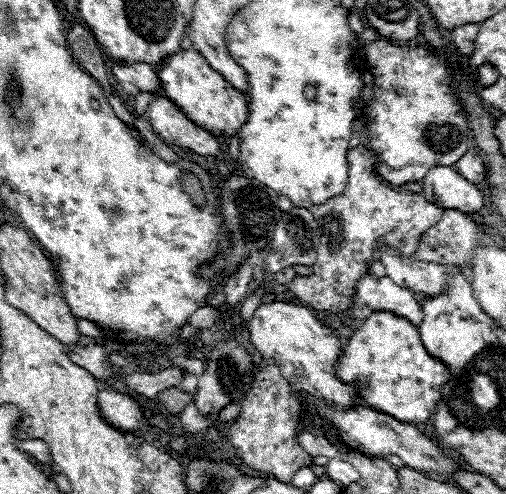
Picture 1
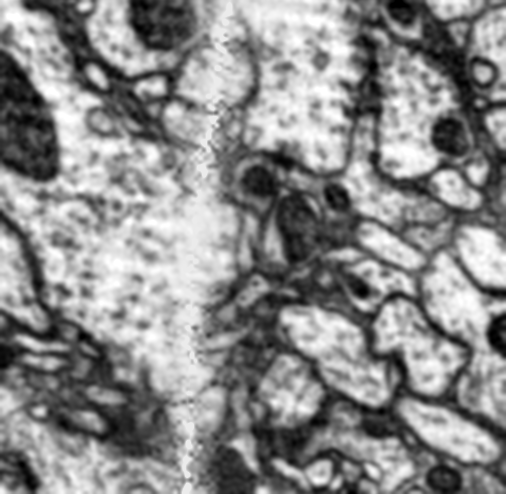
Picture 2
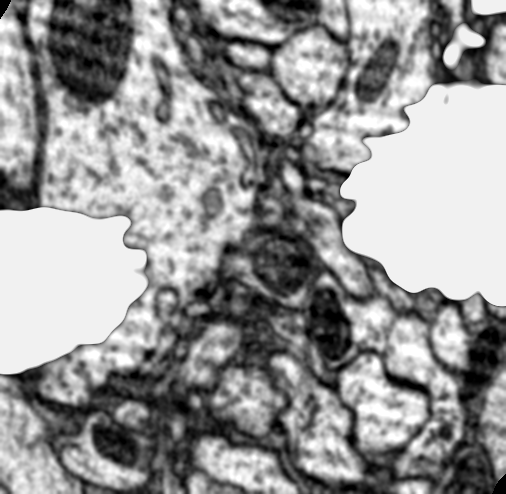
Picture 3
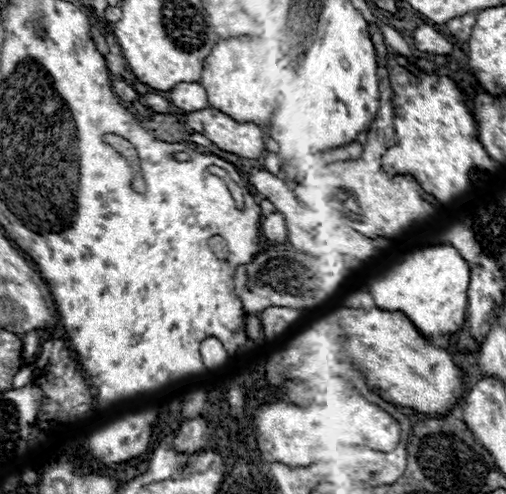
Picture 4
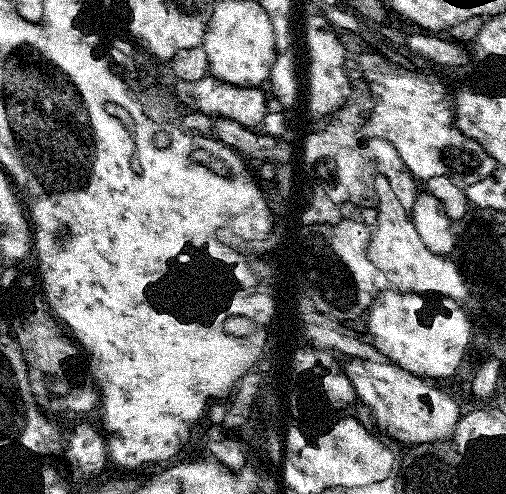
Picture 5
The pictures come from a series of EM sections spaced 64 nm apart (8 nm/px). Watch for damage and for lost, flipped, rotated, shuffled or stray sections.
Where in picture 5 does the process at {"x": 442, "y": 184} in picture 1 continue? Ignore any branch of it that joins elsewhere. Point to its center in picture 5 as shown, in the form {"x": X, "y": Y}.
{"x": 455, "y": 204}

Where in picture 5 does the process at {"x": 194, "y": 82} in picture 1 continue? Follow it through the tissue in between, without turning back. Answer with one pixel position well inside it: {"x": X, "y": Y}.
{"x": 241, "y": 42}

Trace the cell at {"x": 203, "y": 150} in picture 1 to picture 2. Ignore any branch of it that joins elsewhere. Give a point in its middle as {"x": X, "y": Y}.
{"x": 181, "y": 122}

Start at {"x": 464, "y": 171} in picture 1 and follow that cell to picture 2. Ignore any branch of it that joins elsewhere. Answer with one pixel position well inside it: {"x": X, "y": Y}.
{"x": 478, "y": 172}

